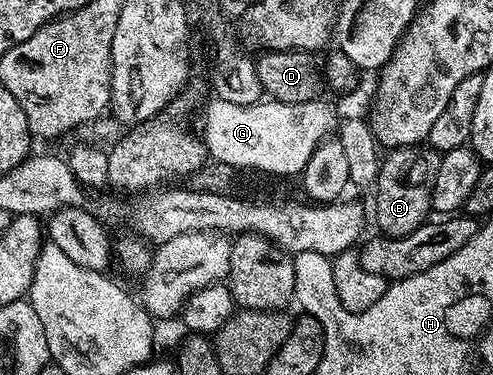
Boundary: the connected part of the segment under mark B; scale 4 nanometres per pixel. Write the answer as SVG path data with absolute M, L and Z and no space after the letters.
M410 144L404 148L390 149L386 155L387 157L385 155L382 157L379 173L373 185L373 192L375 192L373 224L380 228L378 231L384 236L413 234L413 230L417 230L421 225L428 223L429 217L432 215L431 191L433 190L433 182L437 182L437 170L441 166L441 153L430 146Z

